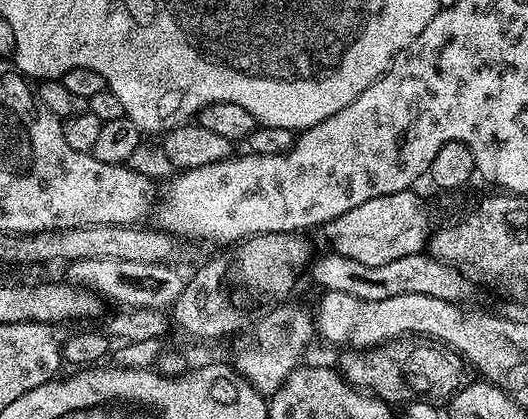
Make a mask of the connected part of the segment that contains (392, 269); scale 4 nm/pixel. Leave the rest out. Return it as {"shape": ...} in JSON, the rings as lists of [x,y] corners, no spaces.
{"shape":[[[322,253],[315,258],[308,268],[308,274],[322,291],[348,293],[364,301],[384,301],[388,297],[404,297],[404,293],[424,293],[428,297],[440,297],[440,301],[462,303],[470,295],[471,280],[447,263],[441,263],[429,253],[396,257],[388,265],[360,265],[352,257],[333,253]]]}

